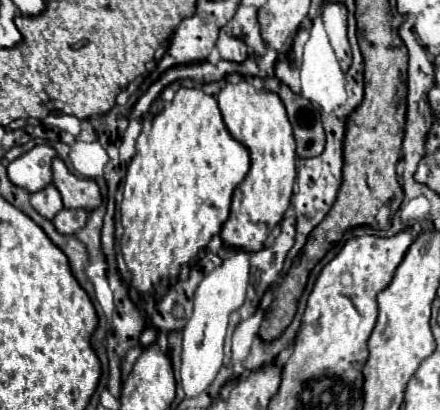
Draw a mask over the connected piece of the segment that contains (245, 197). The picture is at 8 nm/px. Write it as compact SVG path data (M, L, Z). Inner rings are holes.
M247 80L237 84L227 82L217 96L219 110L223 114L227 130L235 140L243 142L251 154L251 168L245 180L233 192L231 214L223 224L221 238L225 244L257 252L263 242L273 232L273 228L283 220L285 210L291 204L293 184L295 184L295 148L293 148L293 128L281 98L275 92L257 92Z

